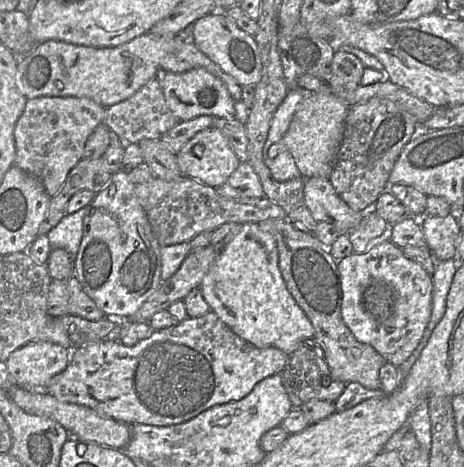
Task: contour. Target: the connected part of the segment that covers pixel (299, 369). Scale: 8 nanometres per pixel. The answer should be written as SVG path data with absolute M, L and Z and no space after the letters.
M315 339L303 341L289 356L288 362L281 372L281 377L293 408L299 408L311 400L335 402L346 386L346 383L331 374L323 350Z

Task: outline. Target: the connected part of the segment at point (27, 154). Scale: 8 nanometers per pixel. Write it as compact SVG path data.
M40 96L27 99L23 114L14 128L15 159L14 165L26 173L37 177L50 197L62 188L70 170L83 159L85 143L90 134L104 122L106 108L86 97Z

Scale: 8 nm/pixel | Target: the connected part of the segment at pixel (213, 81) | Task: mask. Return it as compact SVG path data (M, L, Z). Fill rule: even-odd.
M195 68L183 73L163 71L158 76L166 103L179 121L191 120L201 115L214 118L235 119L235 101L224 83L204 68Z

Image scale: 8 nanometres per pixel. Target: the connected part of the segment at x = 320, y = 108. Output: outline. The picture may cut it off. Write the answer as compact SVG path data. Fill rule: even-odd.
M307 92L298 103L282 143L291 153L303 178L327 178L331 174L343 136L344 119L350 106L341 98L324 93Z

